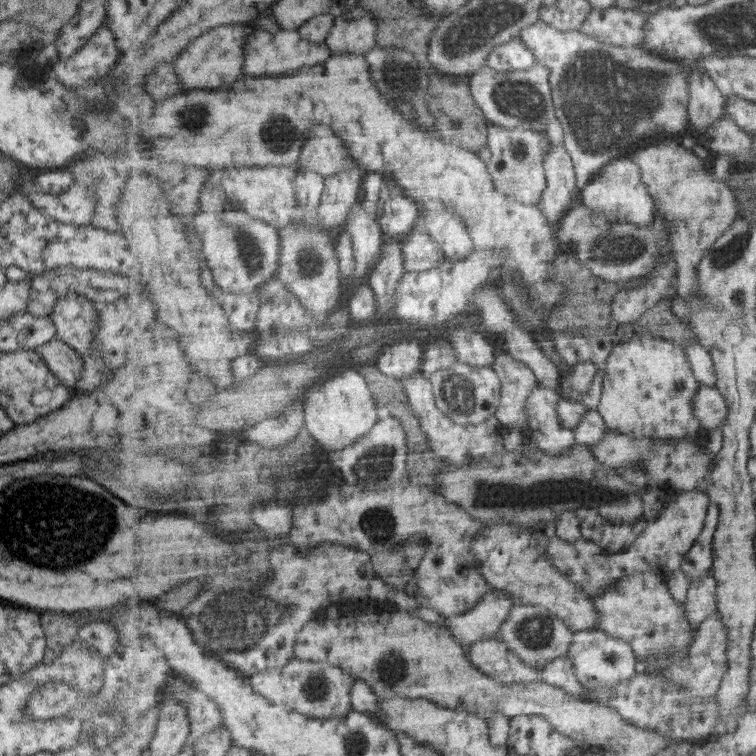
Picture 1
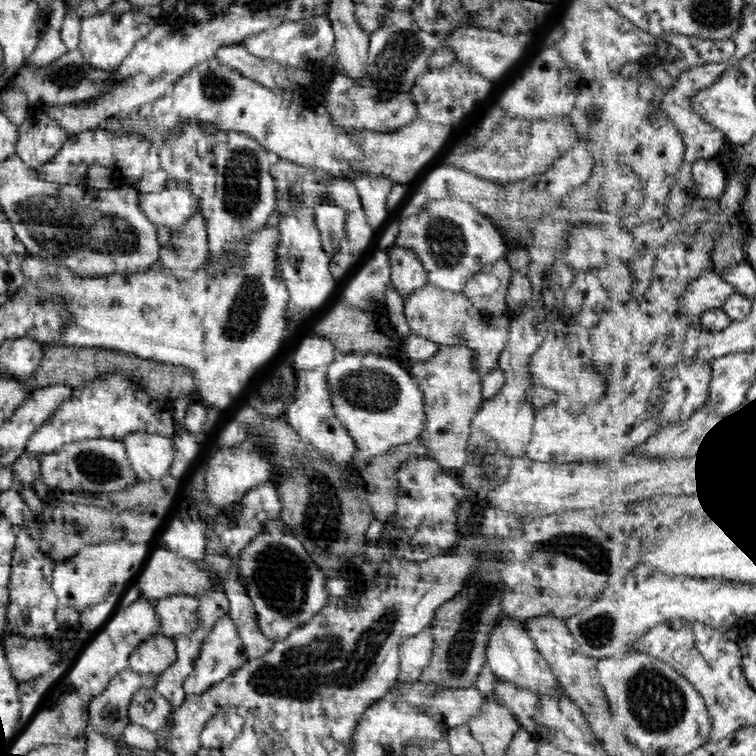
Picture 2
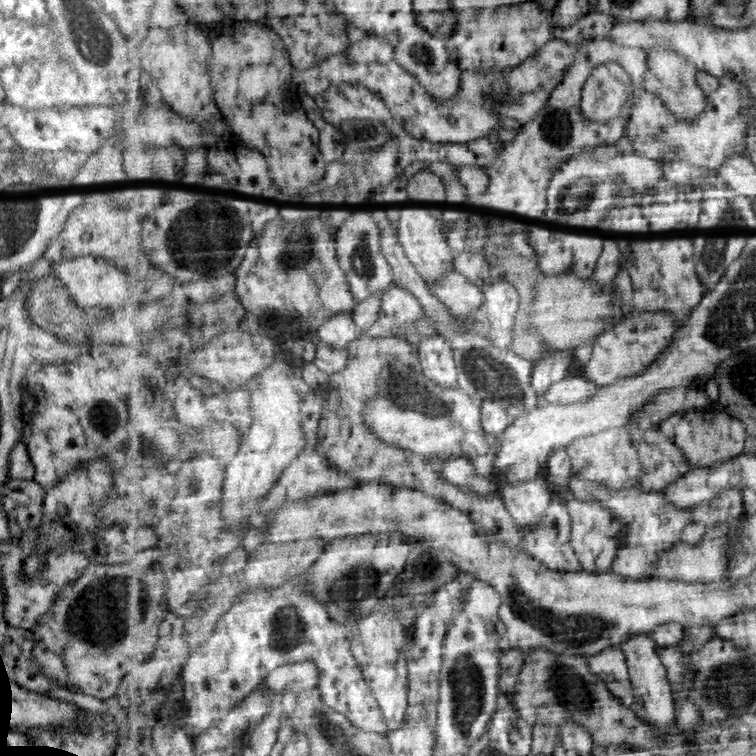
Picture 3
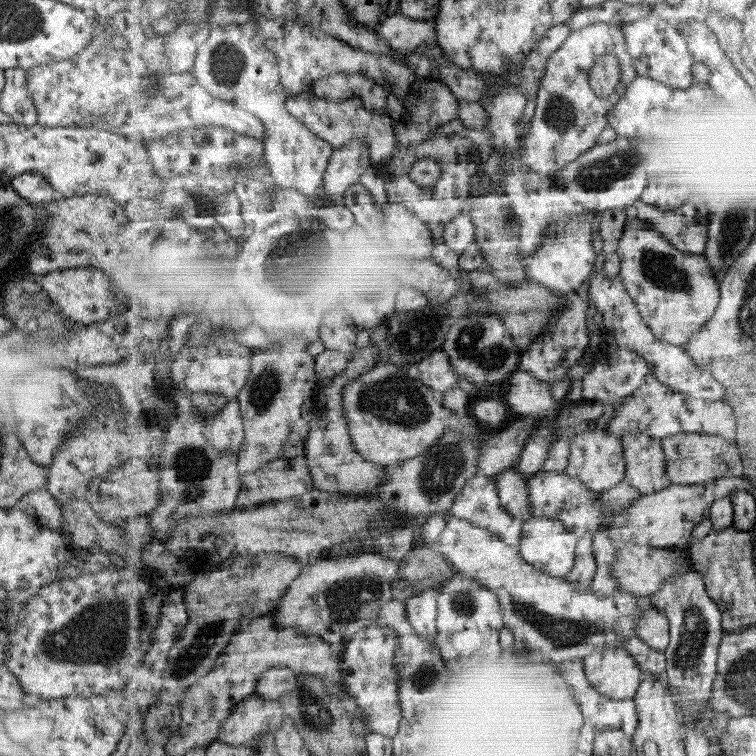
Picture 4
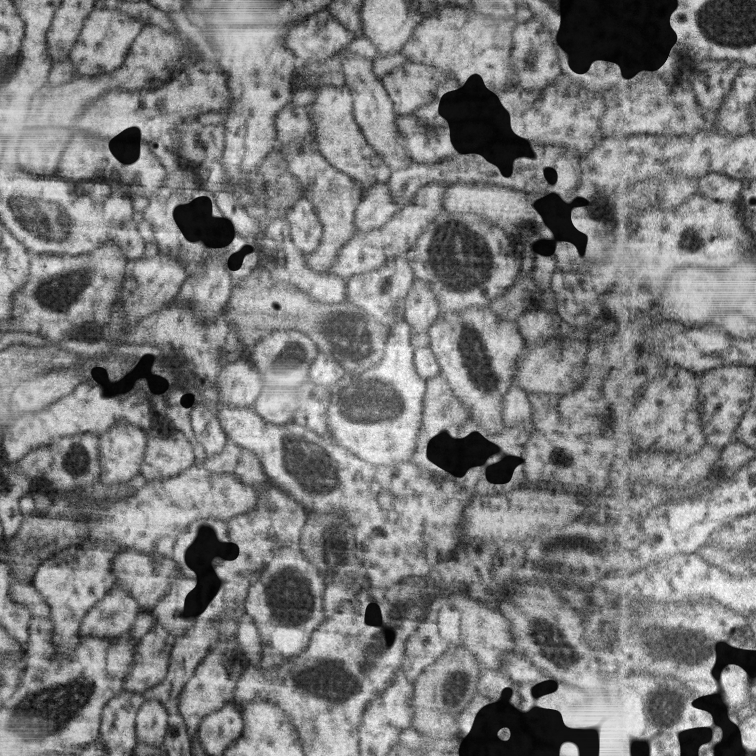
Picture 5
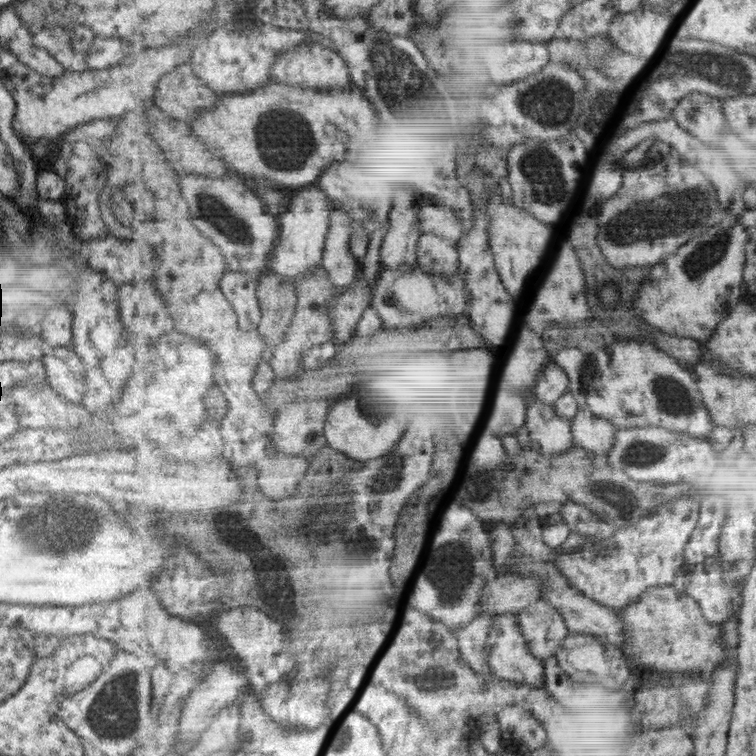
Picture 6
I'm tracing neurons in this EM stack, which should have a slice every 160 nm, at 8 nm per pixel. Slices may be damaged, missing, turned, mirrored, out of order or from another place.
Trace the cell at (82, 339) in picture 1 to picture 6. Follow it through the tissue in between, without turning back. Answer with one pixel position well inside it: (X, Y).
(55, 329)

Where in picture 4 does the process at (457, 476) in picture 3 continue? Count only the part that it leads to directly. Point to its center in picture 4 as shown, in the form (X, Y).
(480, 503)

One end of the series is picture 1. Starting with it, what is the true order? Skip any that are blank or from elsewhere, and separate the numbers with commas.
1, 6, 2, 5, 4, 3

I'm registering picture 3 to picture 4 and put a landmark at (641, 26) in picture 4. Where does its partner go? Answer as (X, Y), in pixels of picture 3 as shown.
(641, 36)

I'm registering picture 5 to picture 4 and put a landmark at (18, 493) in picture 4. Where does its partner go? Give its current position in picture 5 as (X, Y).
(737, 493)

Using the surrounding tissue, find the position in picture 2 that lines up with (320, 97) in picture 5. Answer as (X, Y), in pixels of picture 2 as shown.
(326, 101)

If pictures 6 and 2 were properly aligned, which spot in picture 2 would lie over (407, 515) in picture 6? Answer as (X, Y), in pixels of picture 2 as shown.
(353, 498)

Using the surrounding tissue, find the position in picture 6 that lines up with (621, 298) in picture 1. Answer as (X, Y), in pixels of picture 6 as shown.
(602, 288)

